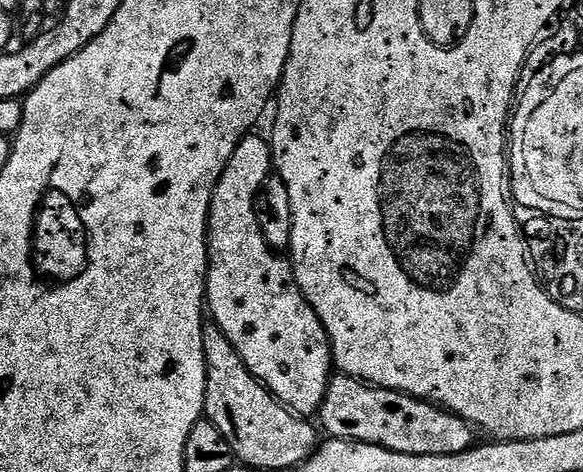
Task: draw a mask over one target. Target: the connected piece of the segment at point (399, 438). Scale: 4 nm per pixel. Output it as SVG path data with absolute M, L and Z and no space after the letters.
M336 374L327 386L325 401L319 406L318 422L332 439L348 439L389 449L393 453L414 455L448 455L465 453L476 442L471 424L459 415L444 411L442 406L414 399L400 391L386 391L362 383L351 375Z

